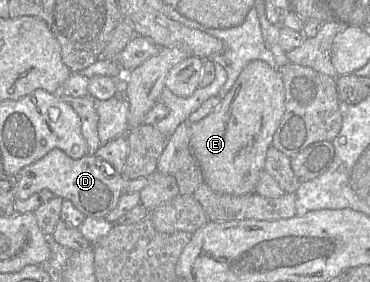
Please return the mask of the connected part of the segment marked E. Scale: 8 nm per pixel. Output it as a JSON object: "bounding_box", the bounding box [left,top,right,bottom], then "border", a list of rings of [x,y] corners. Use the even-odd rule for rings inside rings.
{"bounding_box":[190,60,285,193],"border":[[[261,60],[251,61],[219,106],[206,118],[191,125],[190,146],[204,183],[217,193],[254,193],[284,112],[285,89],[278,69]]]}

